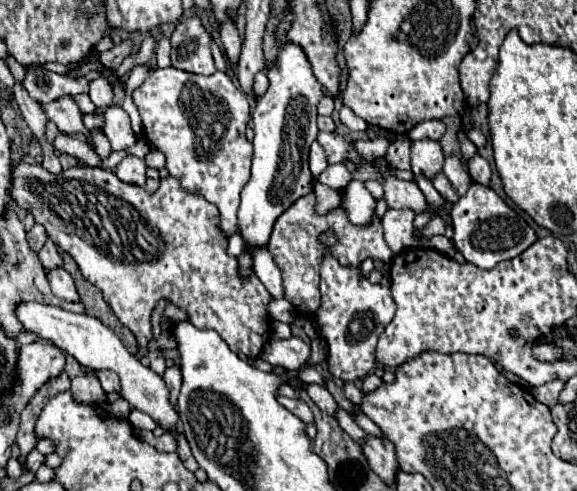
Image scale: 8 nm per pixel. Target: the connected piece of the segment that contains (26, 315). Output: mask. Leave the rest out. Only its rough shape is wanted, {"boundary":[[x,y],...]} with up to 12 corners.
{"boundary":[[25,303],[17,317],[93,371],[113,369],[123,397],[177,435],[161,375],[97,317]]}

